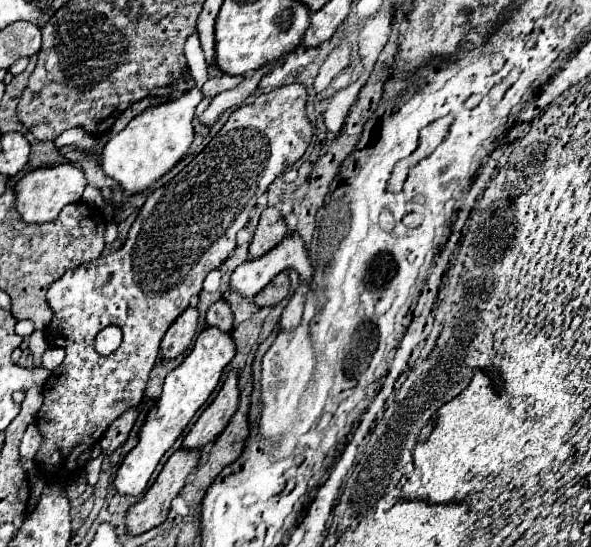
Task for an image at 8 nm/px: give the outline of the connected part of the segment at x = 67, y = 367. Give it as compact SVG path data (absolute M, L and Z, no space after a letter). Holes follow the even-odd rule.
M289 84L257 96L253 104L237 108L221 132L211 138L207 148L197 154L181 174L147 196L121 250L75 270L67 270L51 284L47 290L47 304L53 312L53 320L45 328L45 340L51 348L63 348L65 360L43 384L43 406L35 420L43 436L35 462L45 480L69 482L79 476L85 468L79 464L81 454L101 440L117 416L141 404L149 372L157 364L159 344L167 328L185 312L191 298L201 292L205 276L231 256L237 232L247 224L257 198L267 192L269 184L281 176L287 166L293 166L305 154L313 136L305 114L305 102L305 86ZM107 326L119 326L123 330L123 342L113 354L101 356L95 350L95 338Z

